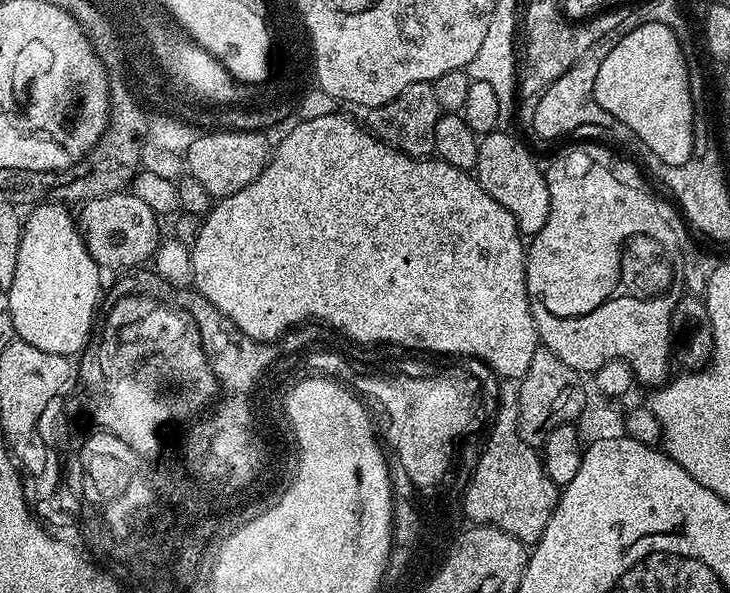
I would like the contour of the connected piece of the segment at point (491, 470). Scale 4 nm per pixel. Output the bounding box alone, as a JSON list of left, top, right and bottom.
[462,379,558,546]

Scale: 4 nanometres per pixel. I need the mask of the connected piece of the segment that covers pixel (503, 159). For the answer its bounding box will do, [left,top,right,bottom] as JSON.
[474,130,550,238]

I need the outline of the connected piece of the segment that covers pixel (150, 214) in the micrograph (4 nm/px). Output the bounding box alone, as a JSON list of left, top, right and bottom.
[76,191,162,270]

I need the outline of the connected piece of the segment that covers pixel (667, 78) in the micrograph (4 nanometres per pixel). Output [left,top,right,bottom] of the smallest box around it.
[594,24,694,166]

